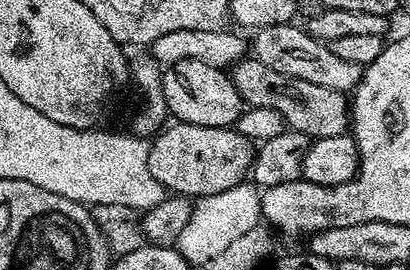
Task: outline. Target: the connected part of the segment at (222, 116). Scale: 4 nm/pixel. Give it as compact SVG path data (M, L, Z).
M177 60L166 67L163 70L163 95L168 115L175 122L201 124L209 128L234 127L245 109L230 73L222 66L205 64L201 60Z

